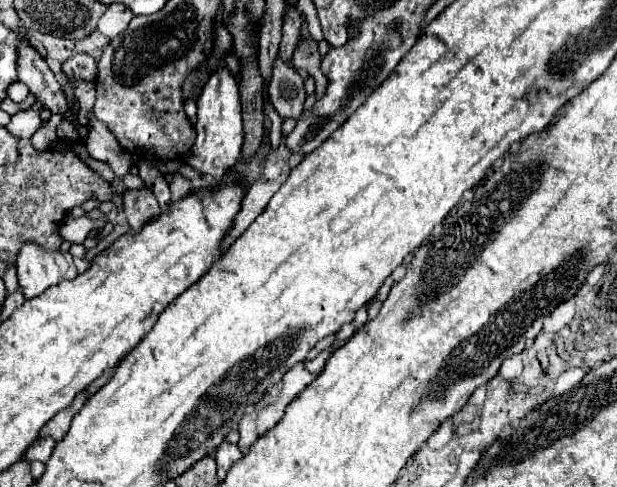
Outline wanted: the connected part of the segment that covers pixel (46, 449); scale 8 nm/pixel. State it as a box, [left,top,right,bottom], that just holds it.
[25,437,55,463]

